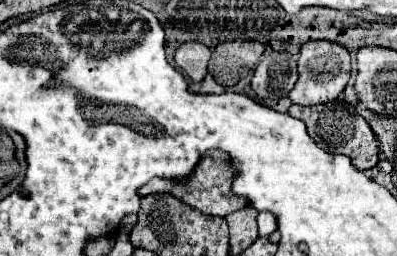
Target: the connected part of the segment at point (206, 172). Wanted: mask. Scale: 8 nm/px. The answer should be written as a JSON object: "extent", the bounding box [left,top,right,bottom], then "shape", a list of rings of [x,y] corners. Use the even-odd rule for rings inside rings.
{"extent":[139,149,249,217],"shape":[[[215,149],[215,151],[203,155],[203,161],[199,161],[199,165],[195,167],[195,173],[191,173],[191,177],[187,177],[187,181],[167,181],[165,177],[155,177],[139,189],[139,195],[143,197],[149,193],[171,193],[173,197],[185,201],[187,205],[199,209],[205,215],[225,217],[225,215],[249,205],[249,201],[245,197],[235,197],[231,193],[233,177],[235,177],[235,169],[231,165],[231,157],[227,157],[227,153]]]}

